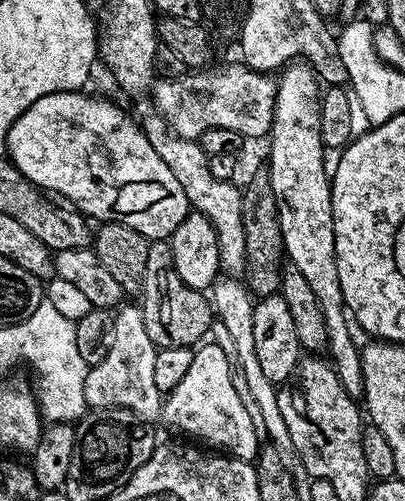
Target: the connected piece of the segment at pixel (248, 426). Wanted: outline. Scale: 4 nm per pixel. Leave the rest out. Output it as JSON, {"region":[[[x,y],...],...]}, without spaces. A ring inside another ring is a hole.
{"region":[[[203,343],[195,349],[193,364],[190,365],[185,379],[172,393],[163,398],[163,412],[161,421],[188,433],[196,442],[210,447],[215,451],[222,451],[232,457],[239,457],[243,461],[254,462],[259,456],[261,440],[260,430],[255,427],[253,419],[249,417],[248,411],[241,403],[234,387],[232,358],[221,351],[221,347],[214,343]]]}

